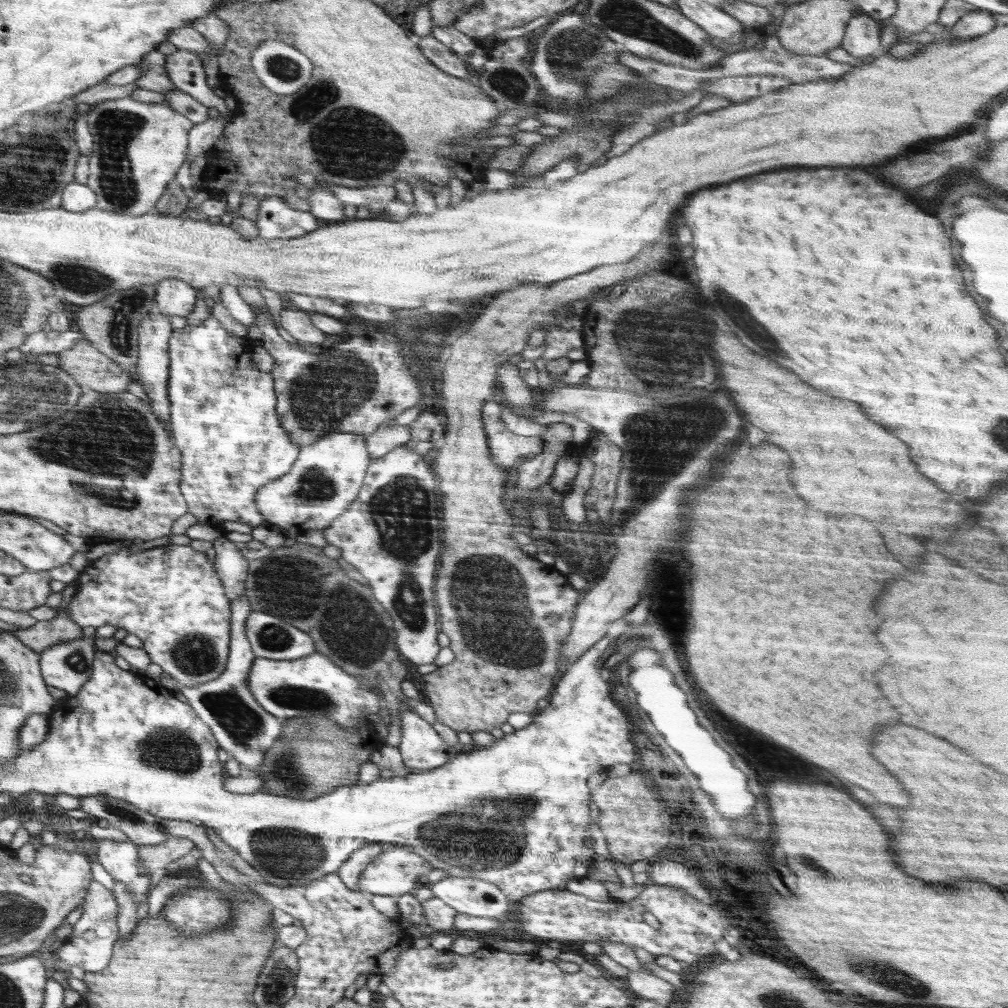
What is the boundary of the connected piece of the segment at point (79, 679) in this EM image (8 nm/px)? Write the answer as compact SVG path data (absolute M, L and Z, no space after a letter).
M94 637L68 640L46 648L40 653L46 684L64 690L67 694L64 700L74 698L92 674L94 653Z

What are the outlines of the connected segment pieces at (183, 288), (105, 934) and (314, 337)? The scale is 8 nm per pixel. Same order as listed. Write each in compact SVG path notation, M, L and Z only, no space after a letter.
M174 278L158 281L155 292L156 311L169 318L187 318L194 309L197 290L188 283Z
M94 881L90 884L88 894L82 906L82 916L76 924L73 924L73 933L66 938L62 946L54 953L55 959L59 964L59 970L66 970L70 966L80 966L85 972L100 972L108 966L112 958L113 947L117 942L118 926L118 902L112 890Z
M284 309L280 312L281 328L286 330L296 341L326 346L329 336L322 333L322 330L314 327L306 311L301 309Z

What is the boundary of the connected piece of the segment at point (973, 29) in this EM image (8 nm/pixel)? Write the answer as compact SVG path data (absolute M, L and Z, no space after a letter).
M976 8L974 12L962 16L955 25L951 26L950 40L966 42L974 36L988 34L996 25L992 12Z

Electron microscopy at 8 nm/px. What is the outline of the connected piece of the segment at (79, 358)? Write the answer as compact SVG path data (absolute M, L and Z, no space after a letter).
M85 339L58 353L58 357L59 368L70 373L83 389L100 393L120 393L125 392L132 381L129 372Z

